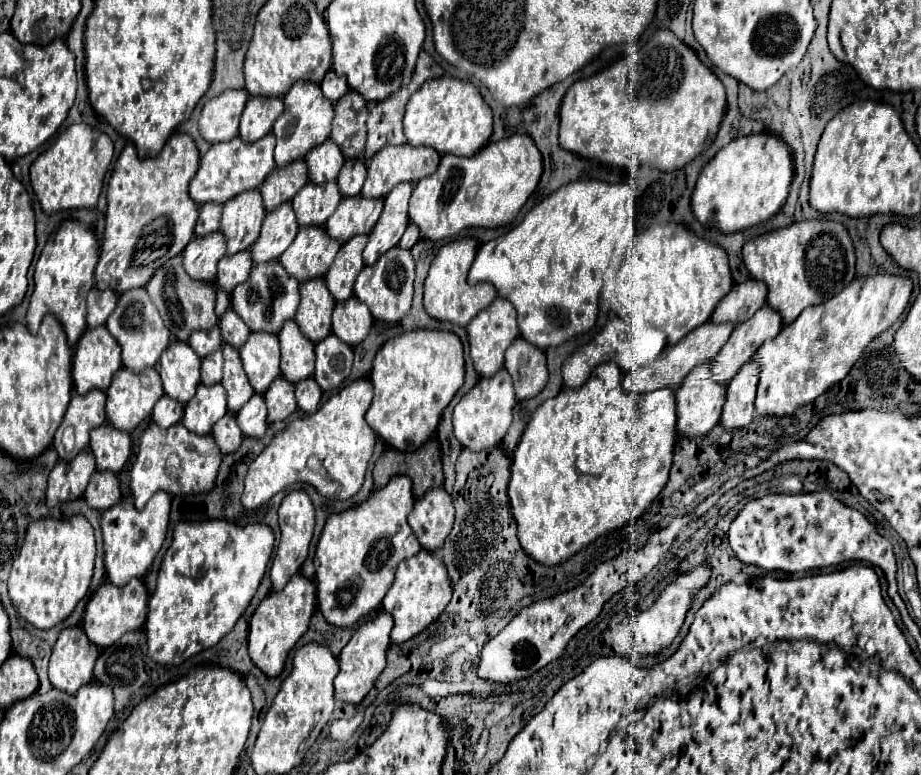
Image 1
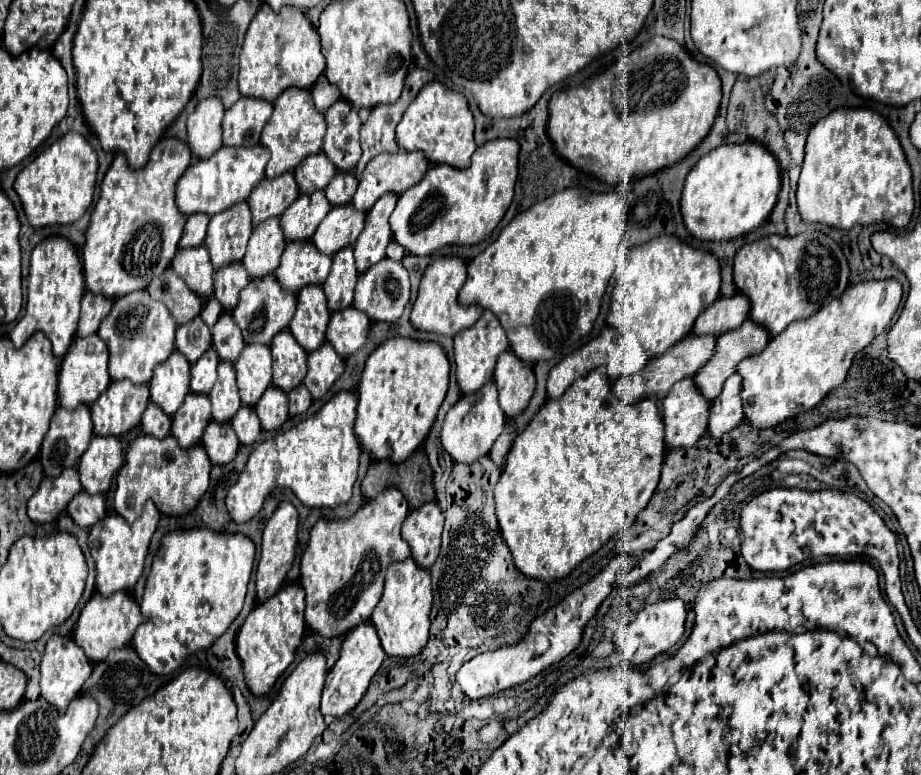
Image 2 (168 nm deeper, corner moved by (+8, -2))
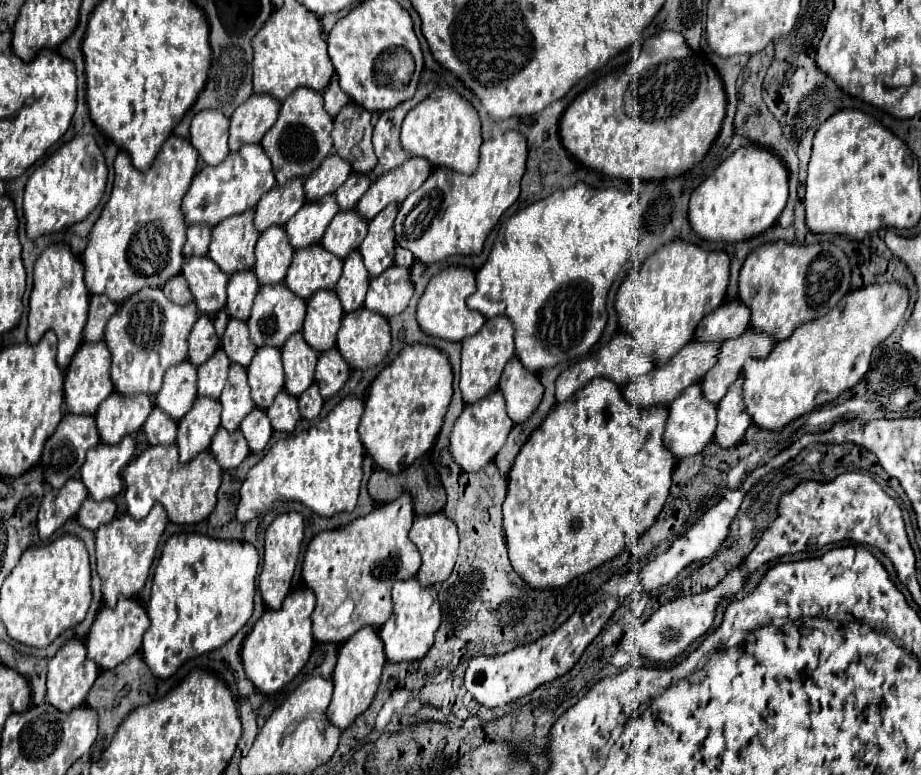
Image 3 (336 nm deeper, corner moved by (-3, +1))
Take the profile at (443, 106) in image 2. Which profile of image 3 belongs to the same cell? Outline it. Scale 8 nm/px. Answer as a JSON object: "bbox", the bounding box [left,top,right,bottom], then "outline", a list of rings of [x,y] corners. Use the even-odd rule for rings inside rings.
{"bbox":[400,87,482,175],"outline":[[[438,87],[418,103],[402,123],[400,131],[400,145],[404,151],[416,157],[428,159],[432,167],[448,167],[452,171],[472,175],[478,167],[480,157],[480,145],[482,145],[482,133],[480,133],[480,121],[476,109],[460,97],[452,87]]]}

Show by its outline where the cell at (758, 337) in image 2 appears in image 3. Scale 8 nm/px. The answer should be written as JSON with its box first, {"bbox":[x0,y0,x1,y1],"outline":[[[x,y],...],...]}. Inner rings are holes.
{"bbox":[700,329,776,405],"outline":[[[754,329],[744,331],[736,339],[724,341],[718,353],[716,367],[712,367],[712,371],[708,371],[708,375],[704,375],[700,383],[704,397],[716,405],[740,375],[744,361],[752,357],[760,357],[760,359],[768,357],[774,343],[776,341],[770,335],[764,335]]]}

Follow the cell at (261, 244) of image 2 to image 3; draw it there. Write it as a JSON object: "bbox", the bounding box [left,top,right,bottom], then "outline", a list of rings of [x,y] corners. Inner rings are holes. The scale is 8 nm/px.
{"bbox":[254,227,294,285],"outline":[[[268,227],[256,243],[256,265],[254,273],[260,285],[282,283],[292,263],[294,249],[286,239],[282,227]]]}

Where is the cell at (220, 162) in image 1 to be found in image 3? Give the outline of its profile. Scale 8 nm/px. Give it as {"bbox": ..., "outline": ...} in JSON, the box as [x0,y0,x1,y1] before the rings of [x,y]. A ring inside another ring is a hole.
{"bbox":[182,145,276,227],"outline":[[[244,145],[236,153],[228,153],[220,165],[204,167],[194,179],[188,193],[182,199],[182,213],[188,225],[208,223],[216,227],[220,221],[254,209],[260,197],[276,185],[270,157],[260,145]]]}

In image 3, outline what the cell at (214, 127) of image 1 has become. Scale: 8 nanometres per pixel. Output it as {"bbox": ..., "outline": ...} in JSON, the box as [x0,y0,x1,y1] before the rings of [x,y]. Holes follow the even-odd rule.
{"bbox":[190,109,228,165],"outline":[[[208,109],[194,115],[190,125],[190,143],[206,165],[218,165],[228,153],[228,119],[222,111]]]}

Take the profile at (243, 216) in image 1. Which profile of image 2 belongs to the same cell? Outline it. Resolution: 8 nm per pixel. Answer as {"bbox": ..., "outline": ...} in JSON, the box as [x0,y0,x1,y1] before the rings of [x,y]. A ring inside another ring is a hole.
{"bbox":[205,202,253,268],"outline":[[[239,202],[225,210],[225,214],[217,214],[211,218],[207,228],[205,246],[211,254],[211,262],[217,268],[239,262],[245,256],[245,246],[253,230],[251,210],[247,202]]]}

